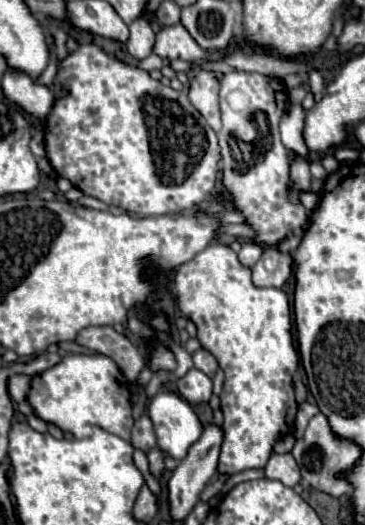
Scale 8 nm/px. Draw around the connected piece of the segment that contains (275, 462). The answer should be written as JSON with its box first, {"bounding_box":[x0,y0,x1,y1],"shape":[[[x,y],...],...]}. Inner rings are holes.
{"bounding_box":[263,453,301,487],"shape":[[[273,453],[263,471],[265,471],[267,479],[277,479],[287,487],[295,487],[301,481],[299,467],[297,467],[293,455],[289,455],[289,453],[285,453],[285,455]]]}

